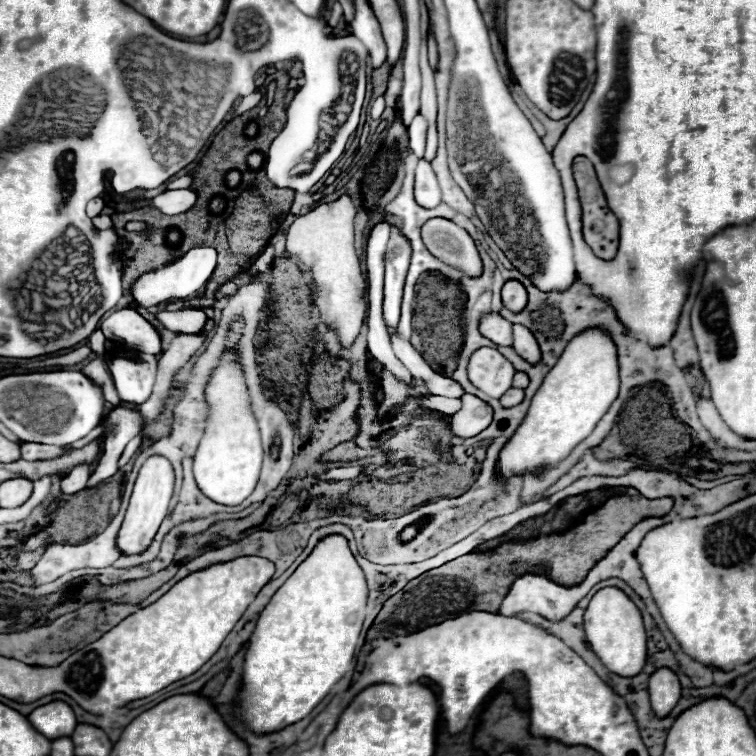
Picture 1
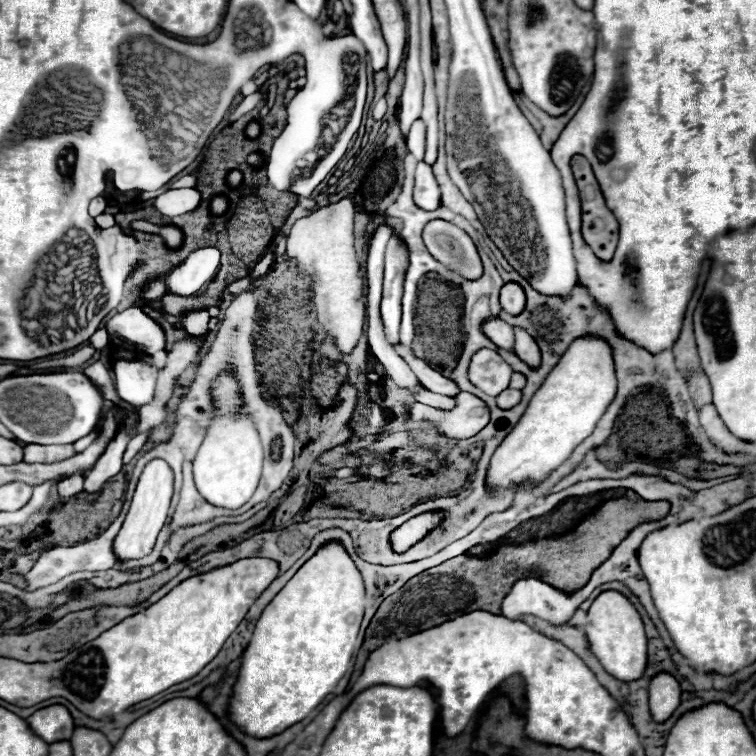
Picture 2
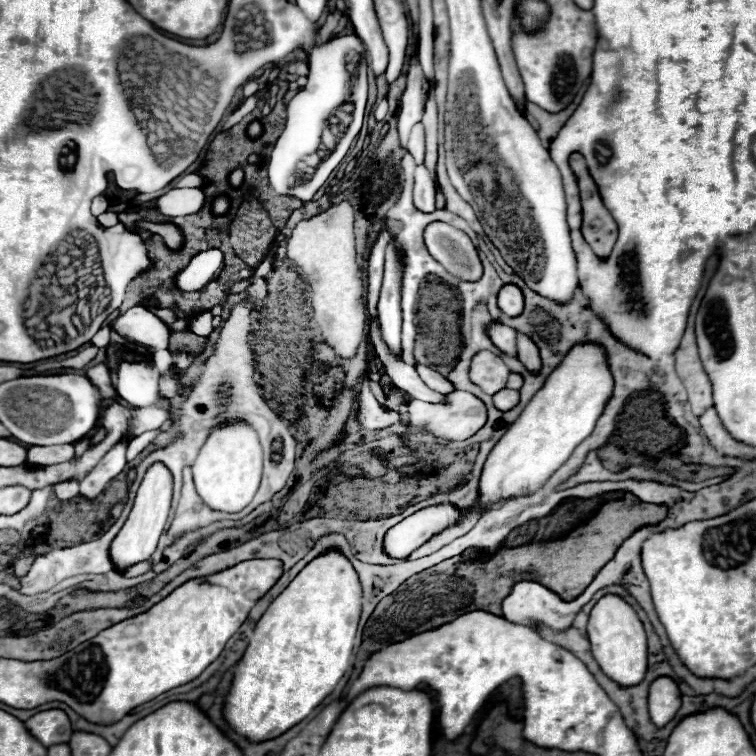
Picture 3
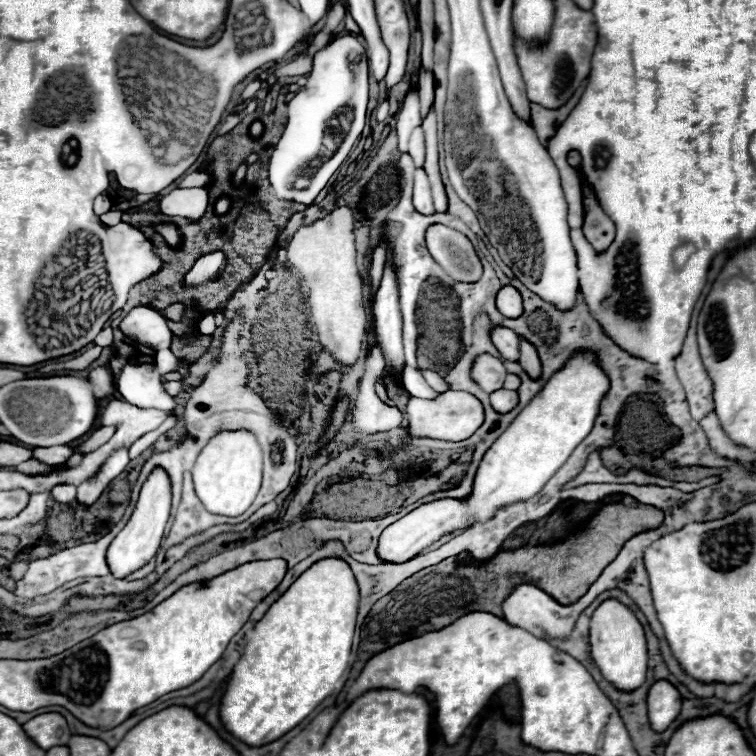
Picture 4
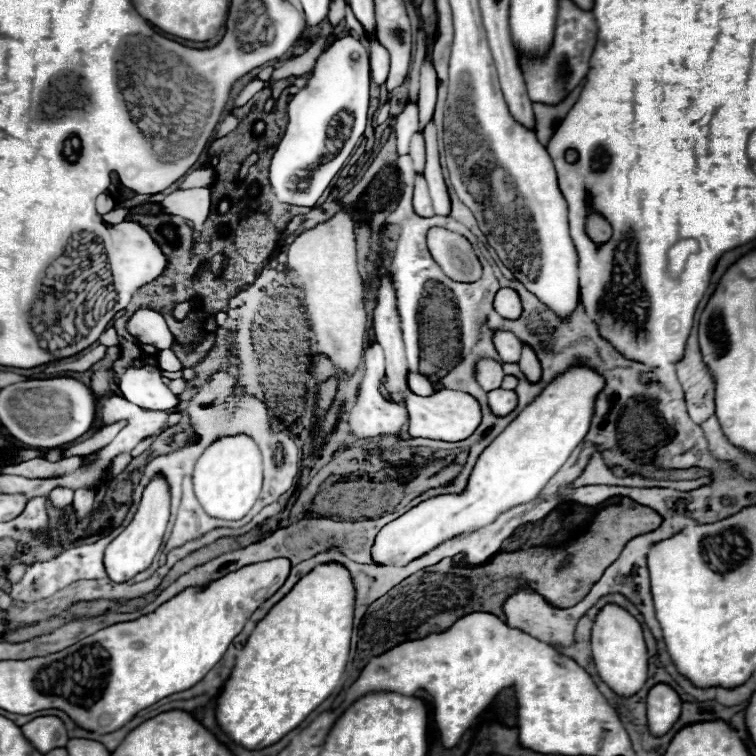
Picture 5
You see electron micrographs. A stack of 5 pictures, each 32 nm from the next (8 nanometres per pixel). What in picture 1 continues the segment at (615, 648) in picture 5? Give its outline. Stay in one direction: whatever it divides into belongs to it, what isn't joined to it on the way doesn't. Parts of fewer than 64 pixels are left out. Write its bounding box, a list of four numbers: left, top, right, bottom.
[584,586,646,676]

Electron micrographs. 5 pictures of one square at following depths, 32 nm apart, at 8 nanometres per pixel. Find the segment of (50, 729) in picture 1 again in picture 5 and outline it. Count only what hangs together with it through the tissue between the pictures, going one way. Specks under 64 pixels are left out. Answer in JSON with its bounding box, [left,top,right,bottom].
[22,716,68,754]

